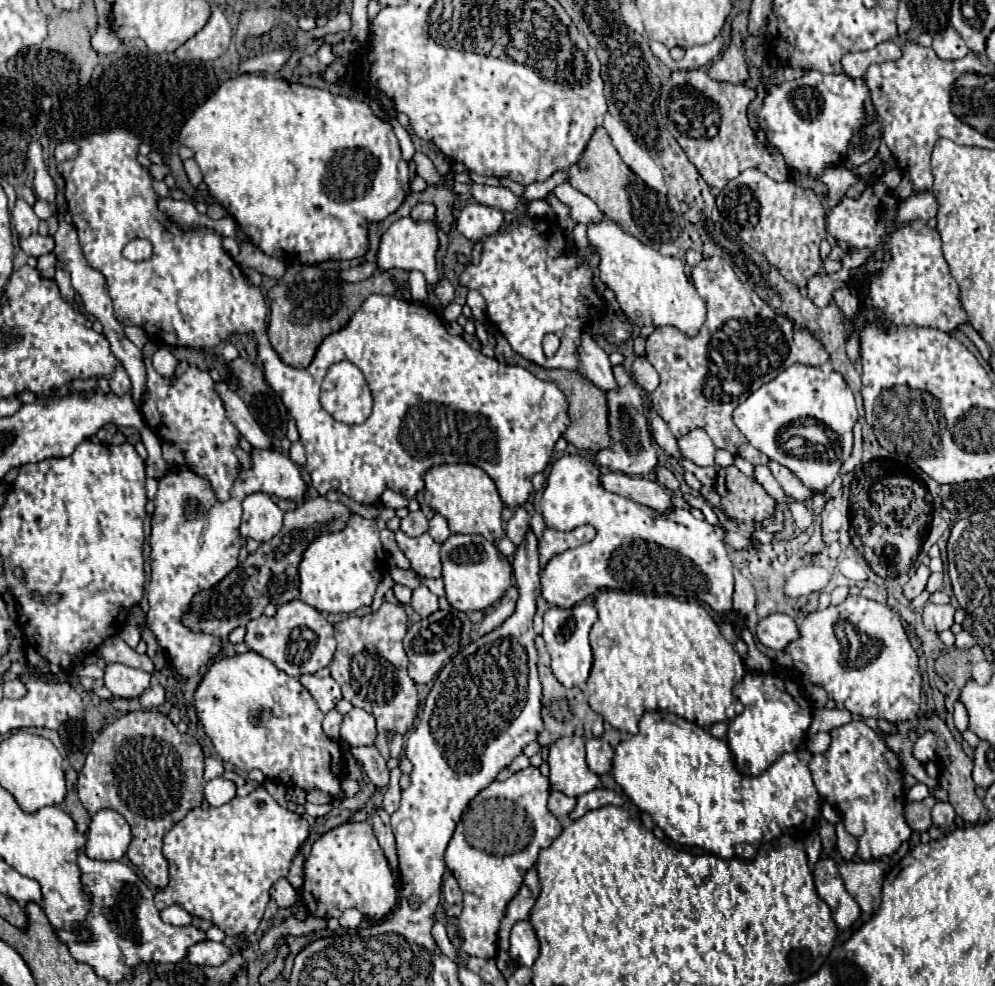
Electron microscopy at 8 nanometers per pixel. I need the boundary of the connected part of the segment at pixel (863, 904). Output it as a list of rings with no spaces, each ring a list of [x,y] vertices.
[[[839,861],[839,873],[847,893],[859,903],[863,913],[875,913],[881,905],[881,885],[885,877],[883,861]]]

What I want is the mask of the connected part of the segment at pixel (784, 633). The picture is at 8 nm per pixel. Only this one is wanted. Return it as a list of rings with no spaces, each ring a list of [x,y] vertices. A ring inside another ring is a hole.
[[[771,613],[757,625],[757,639],[773,651],[783,651],[791,641],[799,637],[797,623],[783,613]]]

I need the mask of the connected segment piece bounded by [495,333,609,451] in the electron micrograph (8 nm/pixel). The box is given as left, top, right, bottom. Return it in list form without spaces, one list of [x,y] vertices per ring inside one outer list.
[[[497,333],[497,345],[495,345],[495,355],[499,361],[511,363],[511,365],[523,365],[525,369],[531,369],[531,373],[535,373],[537,377],[543,377],[545,381],[555,381],[559,385],[559,389],[563,389],[563,393],[567,395],[569,401],[569,419],[571,425],[567,427],[567,431],[563,433],[563,437],[573,443],[577,449],[587,449],[587,451],[599,451],[603,447],[607,447],[607,399],[605,393],[593,385],[589,379],[585,379],[579,371],[567,371],[567,369],[545,369],[539,367],[531,361],[527,361],[525,357],[521,357],[519,353],[515,353],[511,349],[511,345],[507,343],[507,339]]]

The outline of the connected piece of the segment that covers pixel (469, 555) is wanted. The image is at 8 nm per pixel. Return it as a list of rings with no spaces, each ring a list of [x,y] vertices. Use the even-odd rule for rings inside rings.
[[[449,535],[447,541],[441,543],[441,563],[447,601],[465,613],[485,611],[499,601],[511,585],[511,563],[481,535]]]

